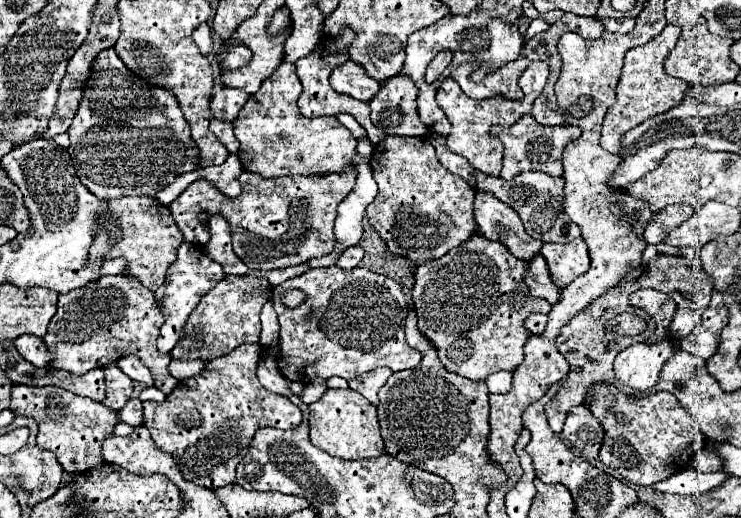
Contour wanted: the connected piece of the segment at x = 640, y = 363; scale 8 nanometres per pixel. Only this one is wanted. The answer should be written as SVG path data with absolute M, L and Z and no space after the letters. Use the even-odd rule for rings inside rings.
M659 342L653 346L631 344L615 358L615 376L629 387L645 392L657 386L663 364L679 350L673 342Z

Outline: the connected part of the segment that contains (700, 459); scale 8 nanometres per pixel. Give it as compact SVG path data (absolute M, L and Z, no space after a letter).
M709 440L707 444L705 444L705 448L701 448L695 456L693 456L693 468L695 470L699 470L699 472L717 472L717 470L723 470L723 458L719 458L719 454L717 454L717 450L715 450L715 446L713 446L715 442L713 440Z

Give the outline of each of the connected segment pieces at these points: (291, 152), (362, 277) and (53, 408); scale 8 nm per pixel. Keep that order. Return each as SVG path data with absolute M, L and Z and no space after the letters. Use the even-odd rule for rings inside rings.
M281 62L277 70L263 80L259 92L251 94L239 116L233 120L235 136L241 144L237 156L243 170L257 172L263 178L293 176L293 174L331 174L353 168L357 140L337 118L305 118L299 114L297 98L301 82L295 74L295 64Z
M331 266L307 270L305 274L275 286L273 302L281 324L281 352L277 364L289 380L303 384L313 376L341 376L345 380L353 380L363 372L381 366L389 366L393 372L399 372L415 368L421 362L421 354L405 342L405 294L401 286L387 276L375 274L367 268L343 270ZM285 290L301 290L307 298L297 308L289 308L281 302L281 294ZM311 310L317 312L315 318L305 320Z
M15 384L11 388L11 404L9 408L15 414L31 416L39 424L37 446L51 450L65 472L87 472L91 468L101 466L101 442L111 436L113 426L119 422L117 410L103 406L91 398L77 396L61 386L23 386Z

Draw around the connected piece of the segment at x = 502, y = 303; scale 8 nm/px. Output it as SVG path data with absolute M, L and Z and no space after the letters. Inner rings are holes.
M477 234L475 238L469 238L467 242L463 242L463 246L457 246L455 250L449 250L447 256L443 258L437 258L437 260L431 260L431 262L425 262L421 264L417 270L415 270L415 286L413 286L413 304L415 304L415 312L417 312L417 318L419 318L419 330L433 342L433 346L437 348L439 352L439 358L443 362L443 366L449 370L449 372L455 372L459 376L465 376L469 380L485 380L489 374L493 372L499 372L499 370L507 370L507 372L513 372L521 362L523 362L523 346L527 342L527 338L531 336L531 332L525 328L525 320L531 316L531 314L549 314L551 312L551 304L543 298L533 298L527 290L527 284L525 284L525 274L527 274L527 266L529 262L525 260L517 260L501 242L495 242L495 240L489 240L489 238L483 238L483 234Z

